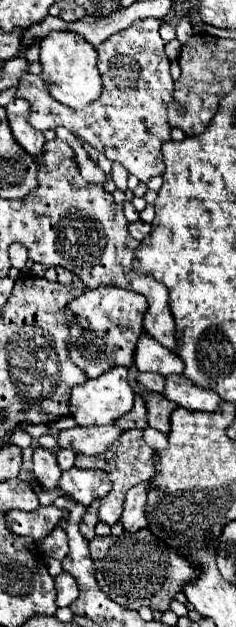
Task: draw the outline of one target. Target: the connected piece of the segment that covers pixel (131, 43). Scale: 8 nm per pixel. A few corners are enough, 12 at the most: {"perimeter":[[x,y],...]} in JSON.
{"perimeter":[[159,19],[97,47],[81,111],[23,75],[39,131],[67,127],[141,183],[165,169],[171,63]]}

